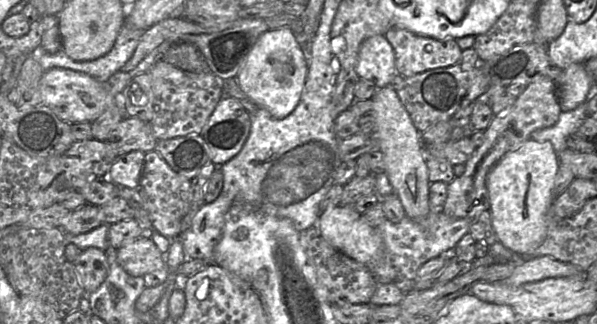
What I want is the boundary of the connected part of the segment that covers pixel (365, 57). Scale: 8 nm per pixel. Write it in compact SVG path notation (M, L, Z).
M384 35L372 36L361 44L356 72L361 79L372 81L377 89L389 85L397 72L394 50Z

